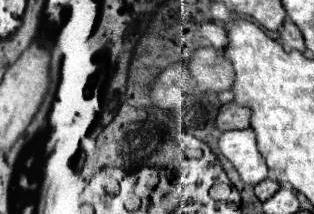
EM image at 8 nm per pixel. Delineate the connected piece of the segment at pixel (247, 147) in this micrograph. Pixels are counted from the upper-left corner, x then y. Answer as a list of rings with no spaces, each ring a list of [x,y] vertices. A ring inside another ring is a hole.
[[[252,129],[224,131],[218,141],[218,147],[220,147],[220,153],[236,167],[244,183],[258,185],[260,181],[266,179],[268,167],[264,157],[256,149],[256,135]]]

